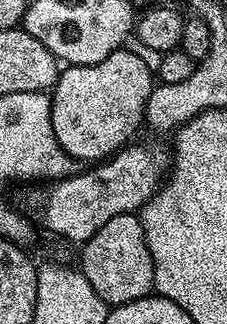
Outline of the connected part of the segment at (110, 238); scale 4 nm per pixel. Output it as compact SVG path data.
M123 214L114 216L114 220L106 220L106 224L102 224L102 228L98 228L98 232L94 232L94 236L90 236L90 240L83 243L79 250L78 270L107 307L130 304L153 293L154 260L136 214Z

